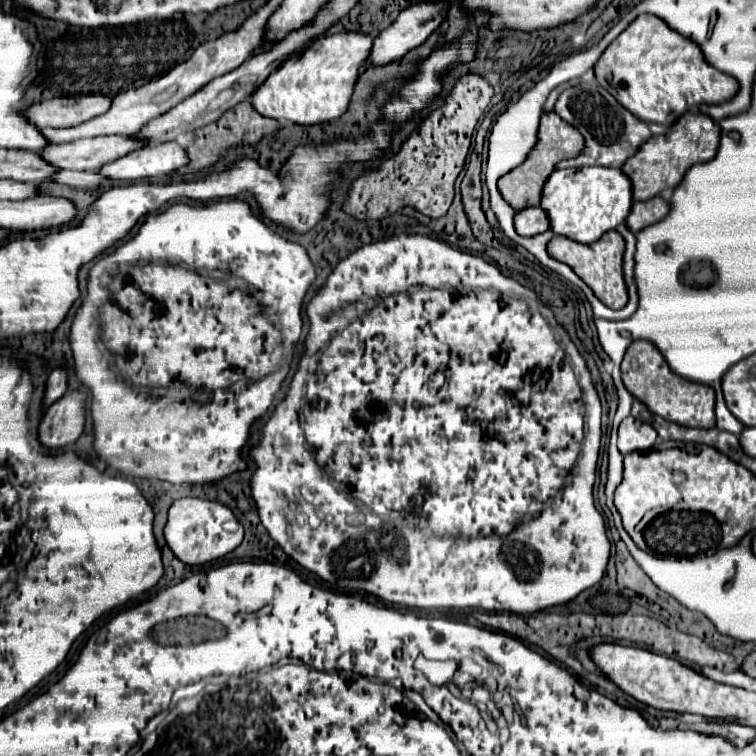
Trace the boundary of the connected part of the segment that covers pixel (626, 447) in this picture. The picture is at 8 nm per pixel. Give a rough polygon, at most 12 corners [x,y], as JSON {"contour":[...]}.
{"contour":[[632,416],[618,428],[618,450],[644,452],[656,442],[656,430]]}

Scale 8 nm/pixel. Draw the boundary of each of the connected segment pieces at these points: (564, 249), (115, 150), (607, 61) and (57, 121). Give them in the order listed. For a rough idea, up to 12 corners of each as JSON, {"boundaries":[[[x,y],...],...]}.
{"boundaries":[[[566,236],[548,254],[568,264],[608,308],[624,308],[624,238],[594,244]],[[134,136],[52,144],[40,156],[62,170],[100,170],[142,148]],[[638,16],[596,62],[634,116],[672,126],[738,82],[662,18]],[[104,94],[58,96],[26,116],[40,130],[70,128],[112,106]]]}

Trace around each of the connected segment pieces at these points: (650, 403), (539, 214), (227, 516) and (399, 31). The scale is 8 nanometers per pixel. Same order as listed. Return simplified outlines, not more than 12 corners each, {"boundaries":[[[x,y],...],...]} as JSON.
{"boundaries":[[[634,340],[622,380],[666,420],[716,426],[714,388],[674,374]],[[540,206],[516,214],[516,232],[536,236],[550,230],[550,218]],[[180,498],[166,542],[184,564],[230,554],[244,528],[230,508]],[[440,2],[414,4],[380,30],[374,68],[402,60],[444,20]]]}

